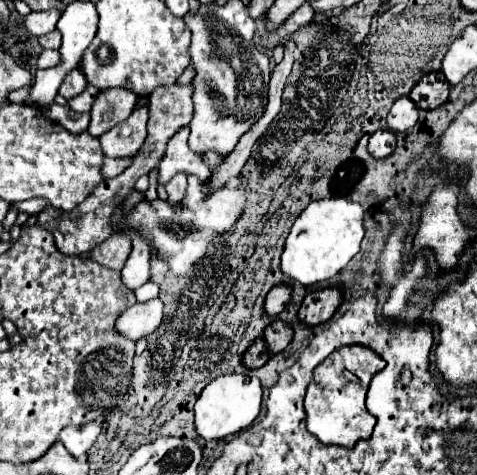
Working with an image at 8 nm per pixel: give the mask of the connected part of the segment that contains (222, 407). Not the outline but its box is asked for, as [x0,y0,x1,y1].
[194,374,262,440]

